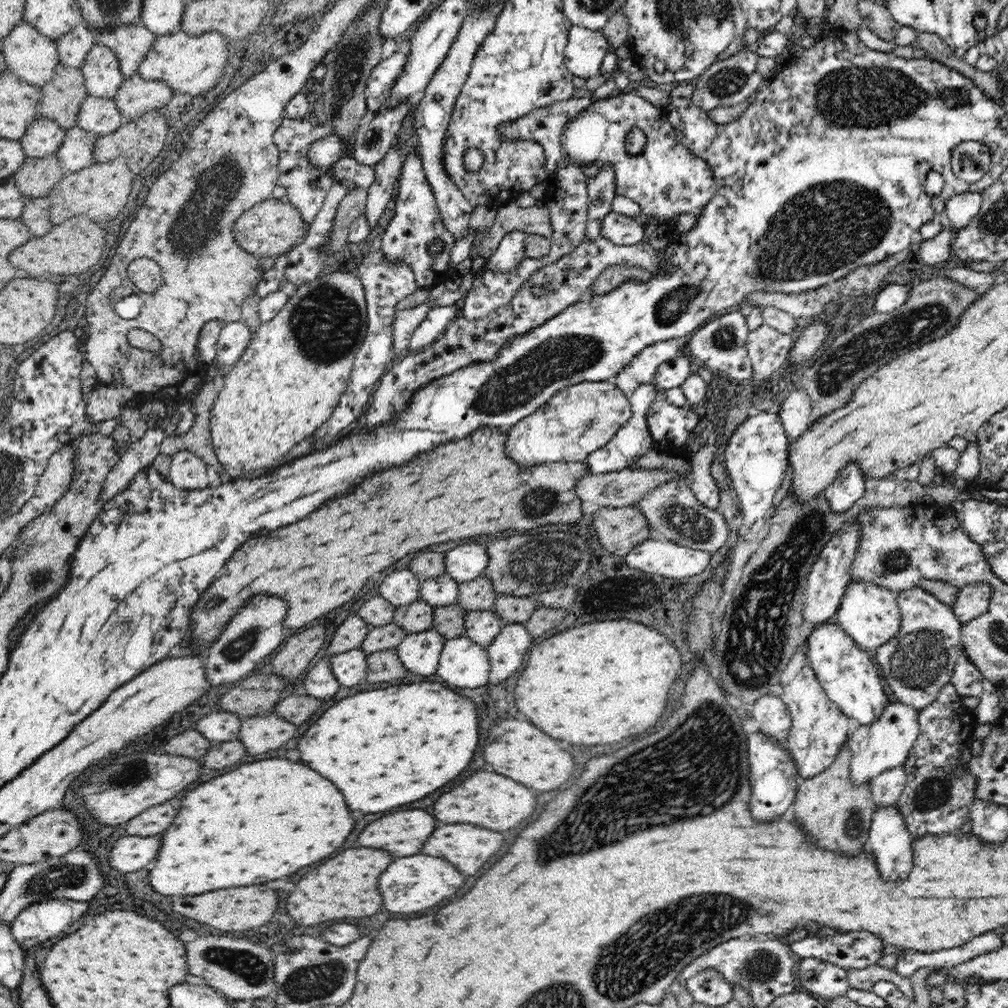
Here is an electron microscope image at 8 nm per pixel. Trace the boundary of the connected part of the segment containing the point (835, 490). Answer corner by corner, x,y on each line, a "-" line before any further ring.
856,463
846,465
825,492
832,513
842,514
867,497
867,481

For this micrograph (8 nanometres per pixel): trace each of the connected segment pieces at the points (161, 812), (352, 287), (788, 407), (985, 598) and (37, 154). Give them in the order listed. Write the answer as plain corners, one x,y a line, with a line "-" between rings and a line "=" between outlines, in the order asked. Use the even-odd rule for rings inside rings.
170,804
154,805
144,812
131,818
123,828
128,836
156,836
166,830
166,826
172,824
176,810
=
335,269
303,284
270,322
261,323
252,334
246,354
225,372
210,410
212,446
227,481
270,470
296,444
313,436
318,426
324,426
347,390
367,326
367,302
361,278
=
800,387
795,388
788,397
780,399
781,409
778,415
786,435
799,437
812,426
811,410
813,409
809,395
=
982,583
967,584
959,589
952,610
956,613
960,624
965,625
984,614
988,608
990,594
992,587
=
40,116
19,140
26,158
50,158
56,155
64,140
65,130
58,123

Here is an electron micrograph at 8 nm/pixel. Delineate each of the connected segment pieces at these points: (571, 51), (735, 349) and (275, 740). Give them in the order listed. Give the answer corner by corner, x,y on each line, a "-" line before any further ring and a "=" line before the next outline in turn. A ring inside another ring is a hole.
573,26
564,51
565,65
574,76
589,79
600,75
604,57
614,50
601,31
=
740,310
726,313
715,320
700,326
689,341
690,355
698,367
707,374
722,373
735,383
750,379
753,367
747,351
747,338
749,335
747,318
=
278,715
248,717
240,722
240,742
246,754
264,754
280,748
296,736
296,726

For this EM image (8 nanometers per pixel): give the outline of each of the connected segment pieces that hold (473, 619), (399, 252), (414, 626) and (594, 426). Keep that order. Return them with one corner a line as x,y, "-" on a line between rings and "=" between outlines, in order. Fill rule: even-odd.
493,609
468,611
464,616
464,636
486,647
498,636
502,625
=
415,153
409,154
401,170
402,178
400,178
398,197
395,199
395,214
382,235
382,255
392,265
410,267
420,288
432,288
446,282
451,276
457,278
467,270
467,265
451,266
451,252
456,238
443,223
432,187
423,172
421,158
-
436,238
444,243
444,248
441,253
432,257
426,246
=
418,598
408,606
396,607
392,620
406,634
419,633
431,628
434,607
=
611,381
582,382
560,390
552,395
536,412
529,414
527,418
520,420
508,431
506,440
506,454
518,462
520,466
534,466
534,464
552,462
585,462
588,455
594,450
602,449
614,438
616,431
620,429
632,416
628,397
624,395

